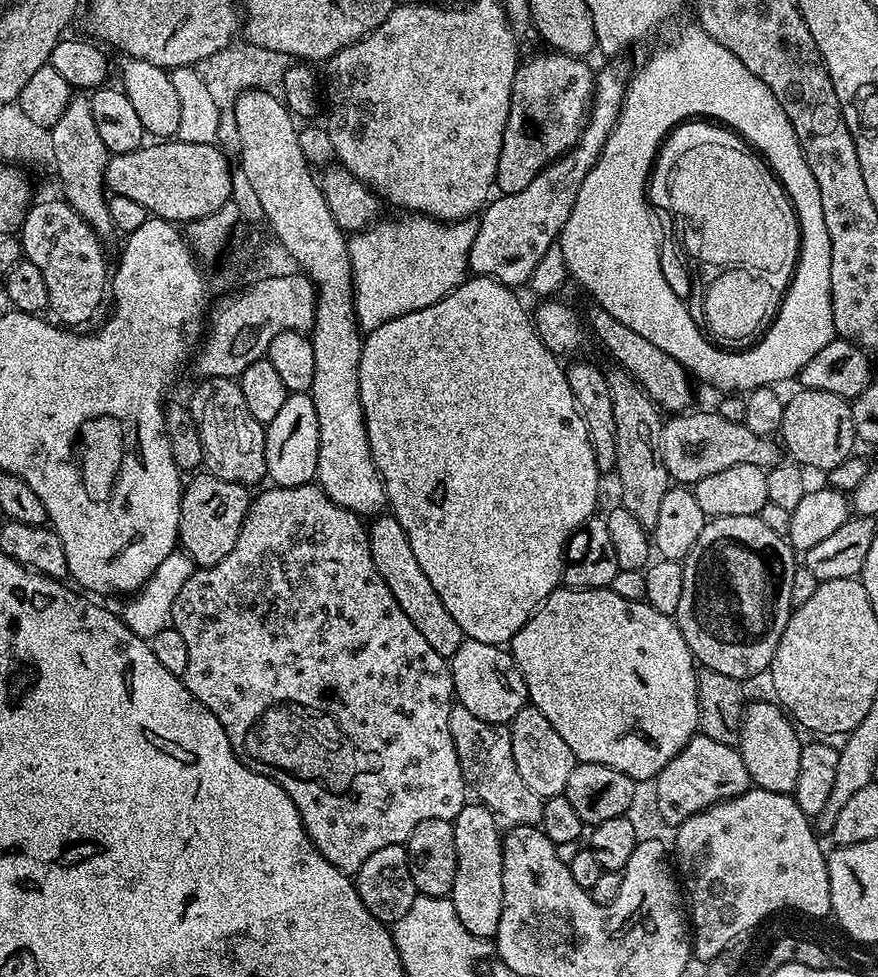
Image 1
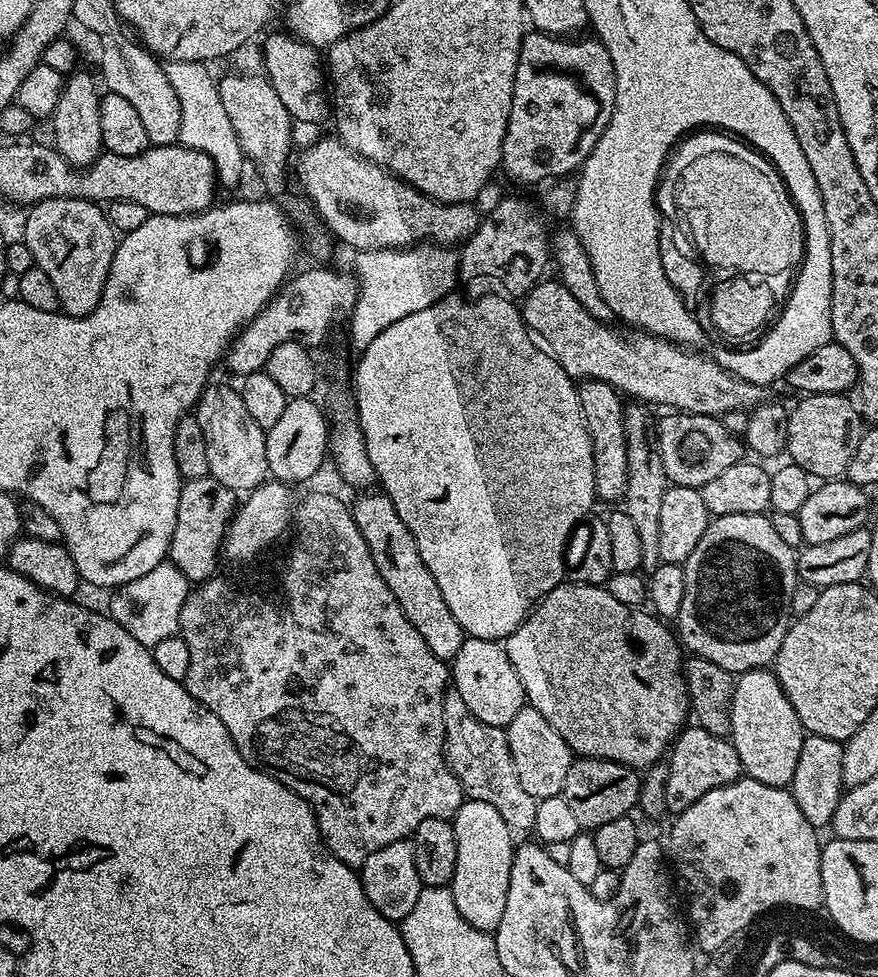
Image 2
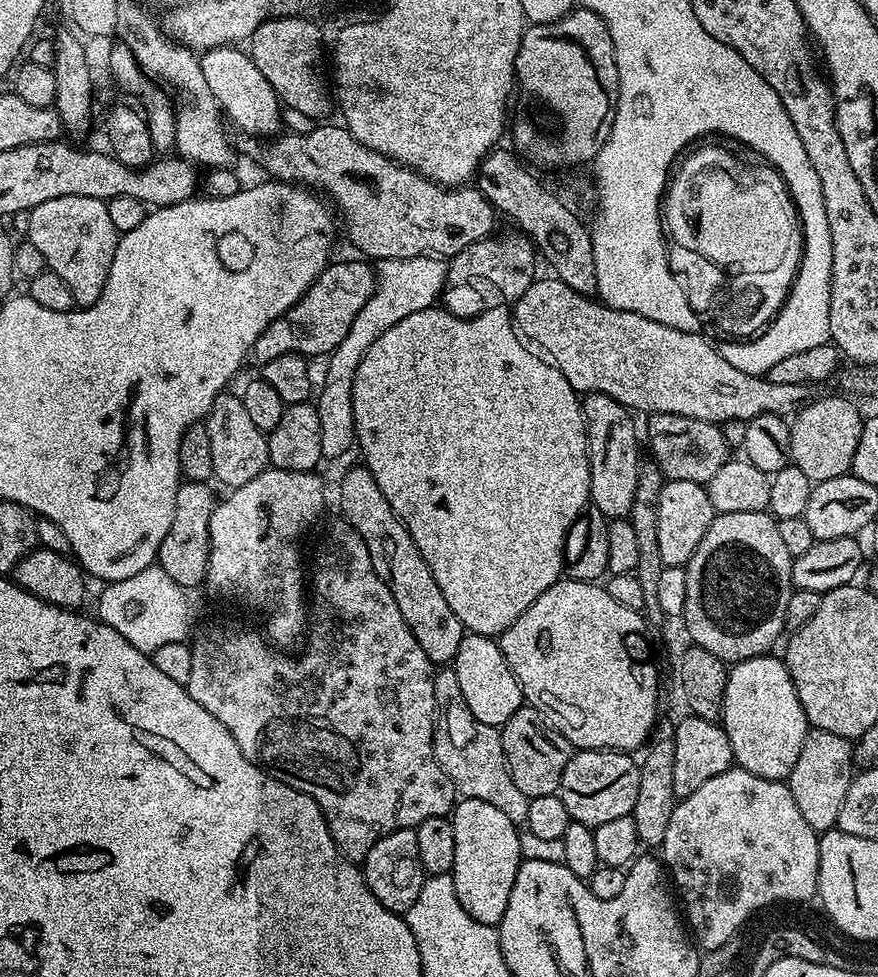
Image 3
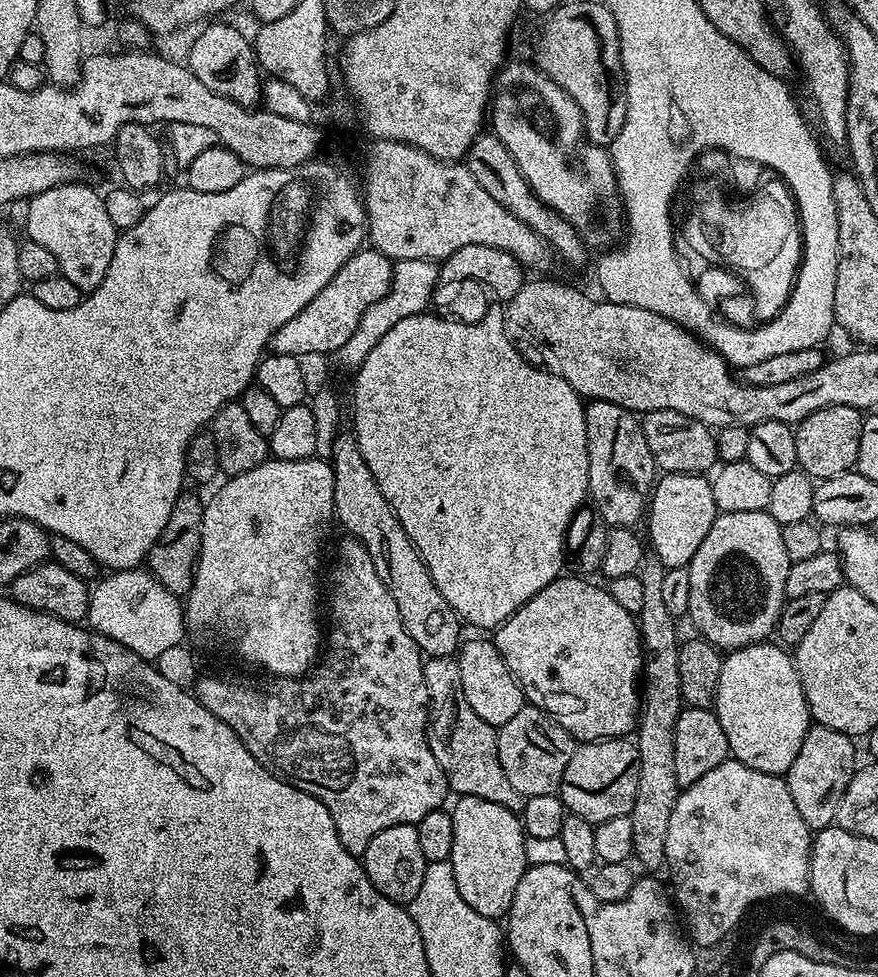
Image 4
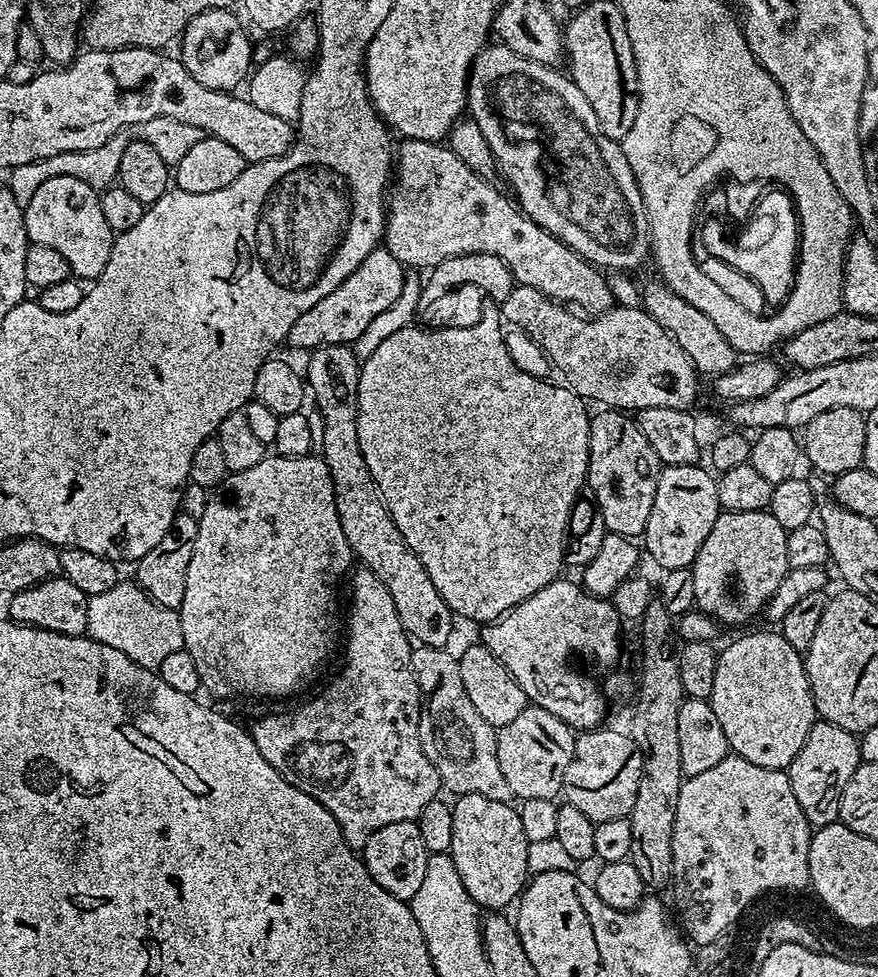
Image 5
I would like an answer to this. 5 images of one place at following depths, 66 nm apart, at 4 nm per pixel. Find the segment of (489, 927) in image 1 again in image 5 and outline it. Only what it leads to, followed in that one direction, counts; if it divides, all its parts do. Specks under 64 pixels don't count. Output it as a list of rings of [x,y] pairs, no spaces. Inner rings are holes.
[[[466,794],[455,797],[452,804],[452,817],[454,818],[454,842],[450,855],[454,866],[458,866],[458,875],[462,878],[462,886],[466,886],[469,901],[477,909],[488,908],[484,910],[504,910],[507,904],[515,905],[530,879],[526,862],[528,839],[526,834],[522,834],[522,818],[519,811],[512,804],[494,802],[494,798],[482,798],[482,794]]]

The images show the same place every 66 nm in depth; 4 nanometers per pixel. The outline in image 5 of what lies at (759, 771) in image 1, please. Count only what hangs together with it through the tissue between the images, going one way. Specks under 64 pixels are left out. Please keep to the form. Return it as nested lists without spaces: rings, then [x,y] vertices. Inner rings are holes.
[[[768,631],[772,632],[752,632],[749,636],[740,636],[733,644],[719,649],[710,703],[726,734],[729,749],[735,755],[746,758],[746,762],[754,762],[754,766],[784,770],[794,754],[802,750],[802,742],[806,742],[806,734],[810,734],[818,717],[808,675],[804,669],[803,655],[796,652],[779,631]]]

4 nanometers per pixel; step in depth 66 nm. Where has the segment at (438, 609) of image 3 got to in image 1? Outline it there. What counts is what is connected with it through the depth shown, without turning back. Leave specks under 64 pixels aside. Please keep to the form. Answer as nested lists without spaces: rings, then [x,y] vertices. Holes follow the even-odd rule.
[[[380,514],[371,521],[368,528],[368,541],[370,542],[370,554],[374,558],[374,566],[378,566],[378,574],[382,574],[382,582],[390,586],[390,594],[394,594],[394,602],[402,606],[406,618],[414,622],[418,634],[426,638],[426,643],[435,650],[450,658],[462,646],[466,639],[463,630],[454,622],[450,610],[442,606],[442,598],[438,598],[438,590],[426,578],[422,566],[418,566],[418,558],[414,558],[414,549],[410,546],[410,538],[406,538],[406,530],[396,521],[391,514]],[[376,520],[376,521],[375,521]]]

